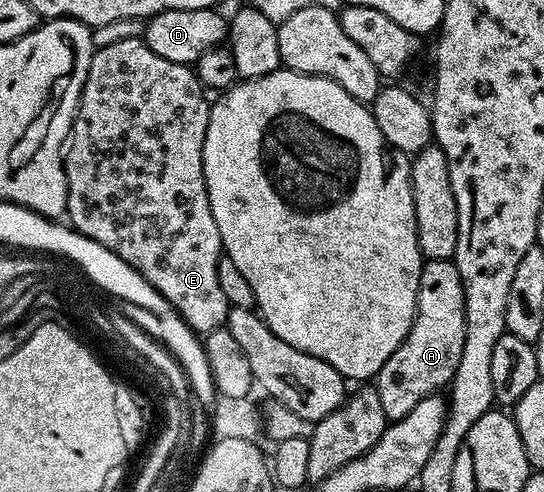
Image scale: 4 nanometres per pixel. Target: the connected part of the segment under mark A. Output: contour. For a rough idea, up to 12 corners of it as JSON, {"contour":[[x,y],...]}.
{"contour":[[424,260],[416,317],[374,387],[388,421],[451,385],[466,298]]}

